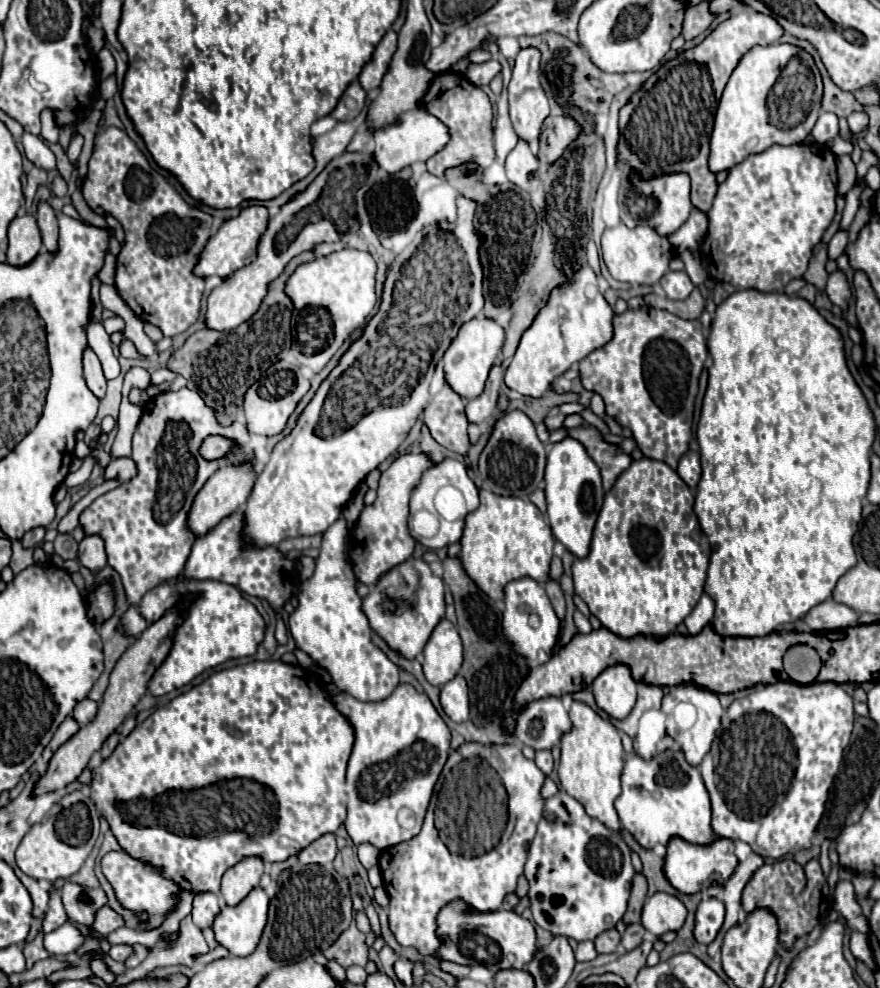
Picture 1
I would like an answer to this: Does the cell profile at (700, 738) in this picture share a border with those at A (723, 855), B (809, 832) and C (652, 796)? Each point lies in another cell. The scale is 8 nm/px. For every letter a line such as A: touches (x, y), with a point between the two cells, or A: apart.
A: apart
B: touches (714, 739)
C: touches (684, 757)

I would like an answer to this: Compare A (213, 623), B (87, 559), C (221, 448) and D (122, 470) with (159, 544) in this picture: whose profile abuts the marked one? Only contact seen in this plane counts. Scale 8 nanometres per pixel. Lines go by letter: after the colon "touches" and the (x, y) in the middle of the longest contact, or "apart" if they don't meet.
A: touches (145, 593)
B: touches (103, 544)
C: touches (216, 457)
D: touches (137, 470)

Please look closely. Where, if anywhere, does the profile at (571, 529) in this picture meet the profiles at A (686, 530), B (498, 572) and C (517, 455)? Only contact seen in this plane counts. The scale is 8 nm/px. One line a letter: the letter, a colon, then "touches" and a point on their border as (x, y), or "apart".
A: touches (593, 529)
B: touches (550, 528)
C: touches (545, 466)

